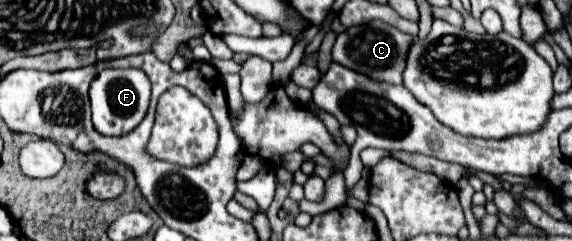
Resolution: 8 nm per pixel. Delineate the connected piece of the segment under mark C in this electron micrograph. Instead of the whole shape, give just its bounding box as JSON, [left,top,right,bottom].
[333,20,413,84]

